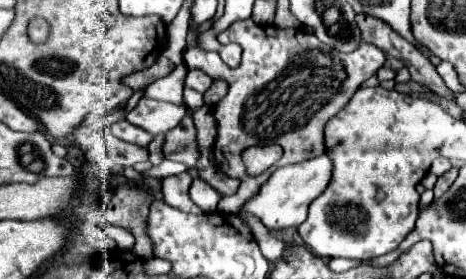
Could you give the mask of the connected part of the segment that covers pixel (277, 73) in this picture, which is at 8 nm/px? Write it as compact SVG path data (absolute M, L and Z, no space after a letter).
M253 19L235 21L223 33L217 35L221 45L239 43L243 49L243 59L239 67L231 69L225 65L215 51L205 51L199 47L197 39L185 51L183 61L189 69L199 69L211 79L225 79L229 85L227 95L215 107L217 119L217 141L215 141L215 165L229 175L241 179L239 191L233 197L223 197L219 201L219 211L239 213L241 207L259 193L261 185L271 177L273 167L261 175L249 175L243 167L243 149L257 145L257 137L281 137L283 157L281 165L301 163L311 157L325 153L325 125L337 115L353 97L353 93L377 69L385 63L385 53L371 43L361 43L351 53L341 53L335 49L327 51L315 35L301 29L277 29L275 25L257 25Z

